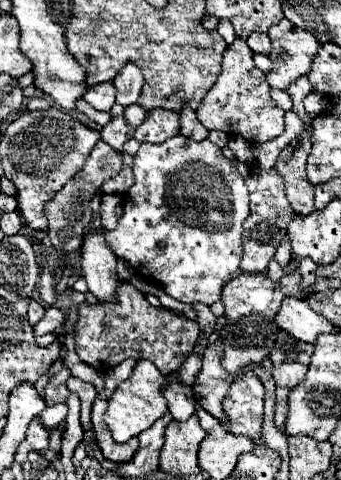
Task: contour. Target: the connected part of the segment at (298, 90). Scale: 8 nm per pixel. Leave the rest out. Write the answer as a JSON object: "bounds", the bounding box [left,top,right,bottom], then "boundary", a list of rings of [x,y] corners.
{"bounds":[286,76,312,118],"boundary":[[[302,76],[302,78],[294,80],[294,82],[286,88],[286,92],[288,92],[288,94],[292,96],[292,100],[294,100],[294,112],[296,112],[300,118],[308,118],[308,114],[306,114],[306,110],[304,110],[304,104],[302,104],[304,96],[312,92],[312,86],[310,86],[308,78]]]}

